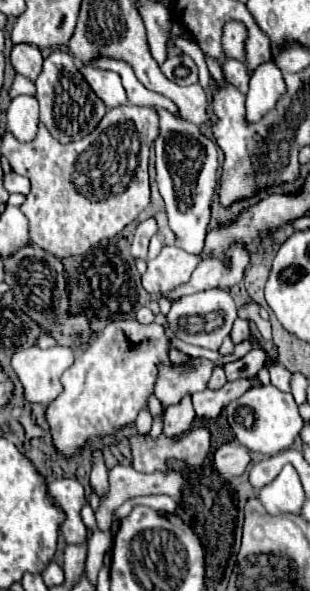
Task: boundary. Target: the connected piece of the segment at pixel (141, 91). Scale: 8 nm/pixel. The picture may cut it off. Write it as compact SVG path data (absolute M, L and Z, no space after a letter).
M98 58L94 62L98 68L104 68L104 70L114 70L122 76L122 84L126 88L126 94L128 94L128 100L130 104L136 104L136 106L156 106L156 108L166 108L170 114L178 116L178 108L174 106L172 100L168 100L166 96L162 94L156 94L156 92L150 92L146 90L138 78L134 76L132 68L126 64L126 62L120 62L120 60L110 60L110 58Z

